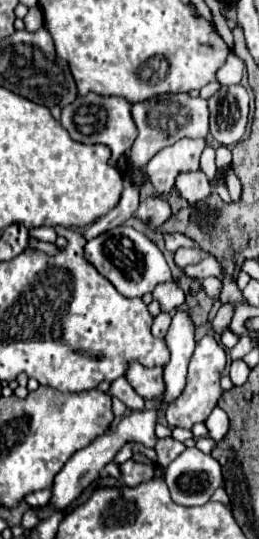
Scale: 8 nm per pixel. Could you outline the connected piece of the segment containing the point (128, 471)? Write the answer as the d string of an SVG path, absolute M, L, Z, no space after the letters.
M129 459L127 463L121 465L121 473L123 473L123 481L127 487L137 487L149 479L153 479L153 465L143 465L143 463L135 463L133 459Z

